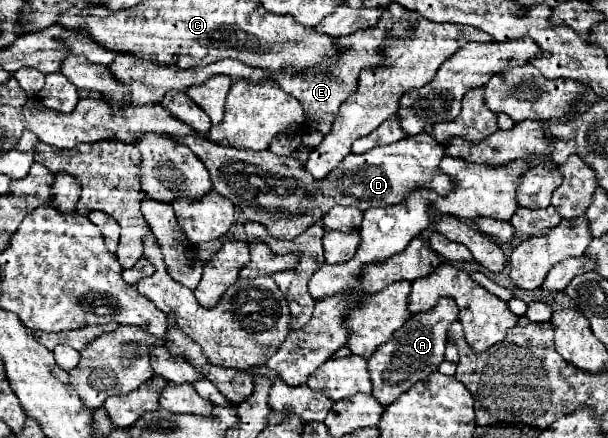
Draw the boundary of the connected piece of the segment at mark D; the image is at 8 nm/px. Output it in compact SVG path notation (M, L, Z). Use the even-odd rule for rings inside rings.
M426 132L408 136L390 146L372 148L364 154L348 154L324 182L316 182L294 156L278 156L270 150L254 152L226 148L212 144L202 136L198 138L196 134L178 138L178 142L184 142L204 162L216 192L228 196L248 220L266 226L268 234L276 240L292 240L300 236L336 204L354 206L366 212L368 208L394 206L420 186L434 190L440 196L452 190L450 178L438 170L444 146Z

